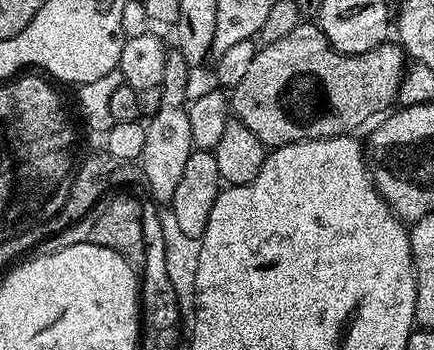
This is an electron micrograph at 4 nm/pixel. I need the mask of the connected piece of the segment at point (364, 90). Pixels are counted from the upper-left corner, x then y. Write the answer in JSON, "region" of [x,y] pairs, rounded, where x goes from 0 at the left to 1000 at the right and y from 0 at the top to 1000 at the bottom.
{"region":[[[696,66],[652,111],[592,137],[558,237],[532,257],[530,323],[541,343],[576,363],[613,420],[811,386],[836,346],[853,343],[864,323],[882,326],[915,297],[933,206],[935,154],[919,126],[887,123],[825,157],[783,151],[760,111],[751,111],[735,69]]]}

